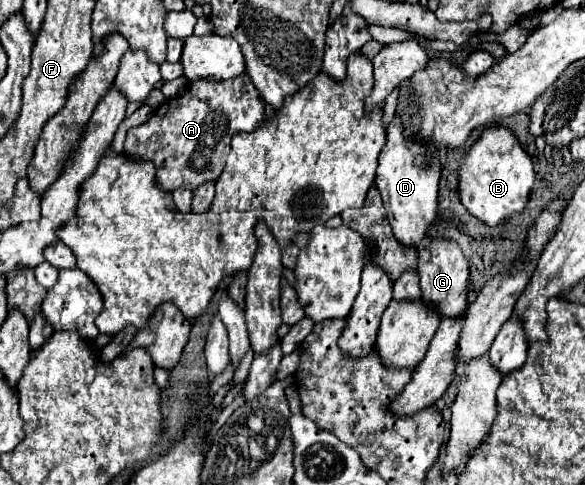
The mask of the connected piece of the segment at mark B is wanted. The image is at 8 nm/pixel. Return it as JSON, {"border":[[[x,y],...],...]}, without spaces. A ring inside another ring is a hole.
{"border":[[[497,127],[481,133],[479,141],[463,159],[459,177],[461,203],[469,209],[469,213],[489,227],[501,227],[507,217],[525,209],[533,189],[535,171],[531,157],[523,151],[515,135],[505,127]]]}

